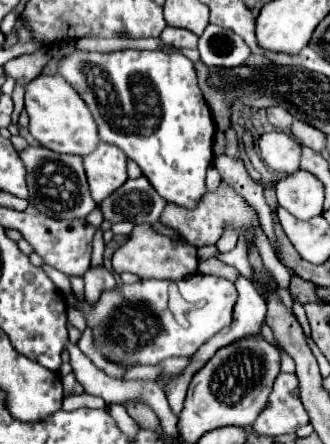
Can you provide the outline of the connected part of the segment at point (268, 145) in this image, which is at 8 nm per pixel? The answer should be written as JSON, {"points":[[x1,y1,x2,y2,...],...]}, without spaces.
{"points":[[268,132,260,136,258,148,260,148,264,162,276,172,292,174,300,168,302,144,296,138,292,138,290,134]]}

